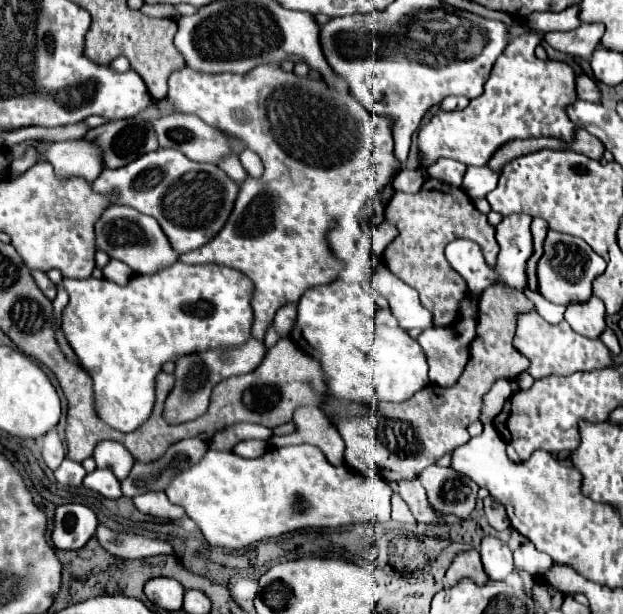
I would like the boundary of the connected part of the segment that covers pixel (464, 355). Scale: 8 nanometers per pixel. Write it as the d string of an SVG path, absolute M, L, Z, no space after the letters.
M469 294L467 298L463 298L463 302L459 302L459 318L453 324L425 330L417 338L421 342L423 352L427 354L429 380L433 384L453 386L457 382L457 378L461 376L461 372L469 360L469 344L475 338L475 320L477 320L477 300L475 300L475 296Z

